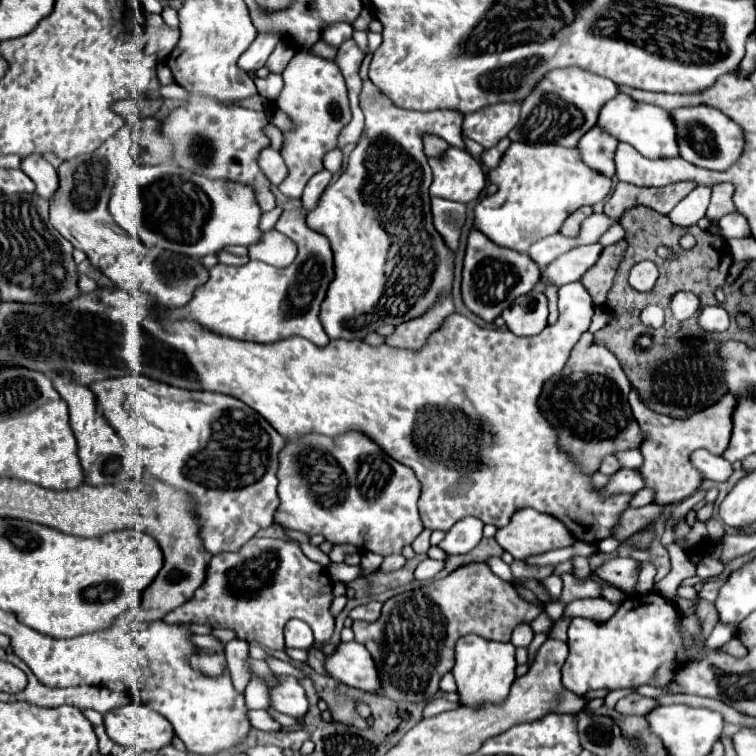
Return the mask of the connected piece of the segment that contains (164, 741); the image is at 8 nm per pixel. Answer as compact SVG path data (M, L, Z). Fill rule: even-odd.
M125 704L103 716L107 736L121 744L137 750L161 750L173 740L173 726L161 714L153 712L145 704Z

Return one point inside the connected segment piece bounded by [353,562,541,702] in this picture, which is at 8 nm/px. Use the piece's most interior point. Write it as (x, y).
(413, 641)

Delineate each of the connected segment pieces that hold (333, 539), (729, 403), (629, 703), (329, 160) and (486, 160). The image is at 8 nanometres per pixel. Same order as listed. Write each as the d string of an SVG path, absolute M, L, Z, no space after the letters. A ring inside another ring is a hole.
M349 432L337 438L303 436L303 440L287 440L279 454L279 508L275 510L275 524L285 530L297 530L307 536L321 534L331 544L351 544L361 552L375 552L381 556L401 554L421 532L423 524L417 514L417 500L421 484L413 470L387 456L367 436Z
M631 390L629 394L629 404L635 420L639 422L645 434L645 440L639 446L643 454L643 464L639 466L639 474L643 476L645 488L655 490L655 504L681 502L703 482L699 472L695 472L693 464L689 462L689 454L697 448L711 450L713 454L723 454L723 450L727 448L731 436L731 408L735 406L735 398L731 394L725 394L719 402L715 402L709 408L703 408L701 412L695 412L689 418L669 418L649 410L639 400L635 390Z
M629 694L617 702L615 710L623 716L645 716L649 708L655 708L655 706L657 706L655 698L643 698L639 694Z
M339 148L327 152L323 164L325 164L325 168L327 168L329 172L339 172L339 170L341 170L341 164L343 164L343 152L341 152Z
M503 138L495 147L484 150L480 155L480 161L487 166L487 168L495 168L499 164L503 156L503 152L509 148L511 140L509 138Z

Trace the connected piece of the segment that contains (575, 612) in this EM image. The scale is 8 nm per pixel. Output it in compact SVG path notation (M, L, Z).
M589 598L589 600L573 600L573 602L569 602L563 614L571 616L571 618L583 616L583 618L593 618L593 620L605 622L615 614L617 608L619 608L617 604L611 604L611 602L603 600L603 598Z

